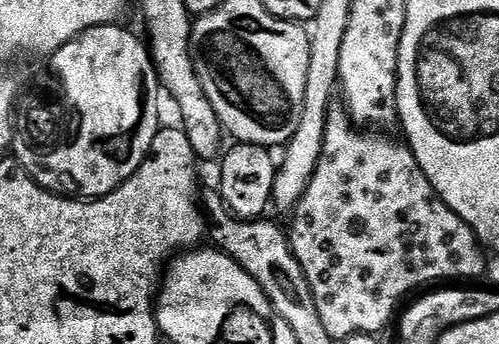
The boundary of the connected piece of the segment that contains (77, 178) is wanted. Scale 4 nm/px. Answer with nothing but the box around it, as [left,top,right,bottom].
[16,23,163,200]

